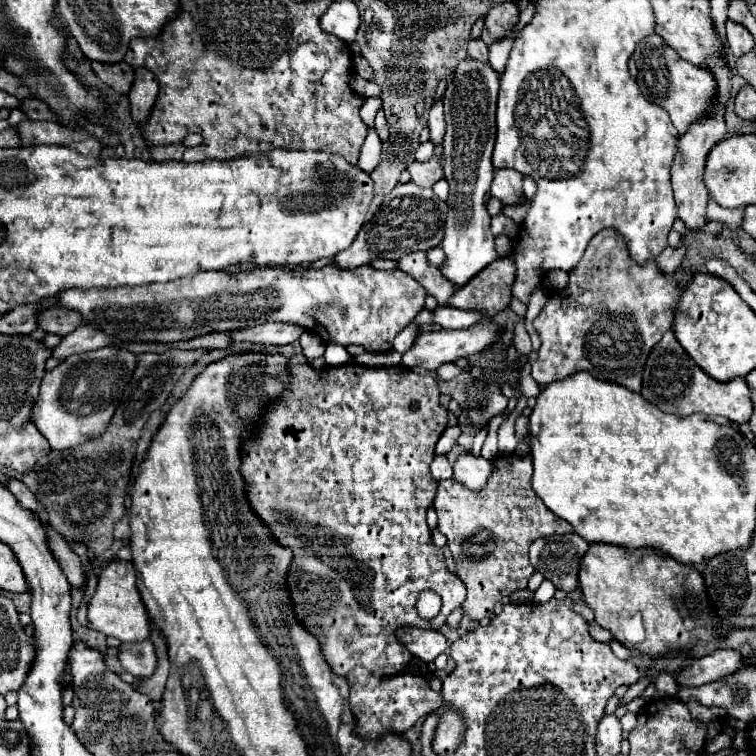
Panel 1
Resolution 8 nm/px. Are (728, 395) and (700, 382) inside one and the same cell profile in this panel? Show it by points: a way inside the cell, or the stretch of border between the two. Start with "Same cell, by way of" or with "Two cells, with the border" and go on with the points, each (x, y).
Same cell, by way of (711, 397)

